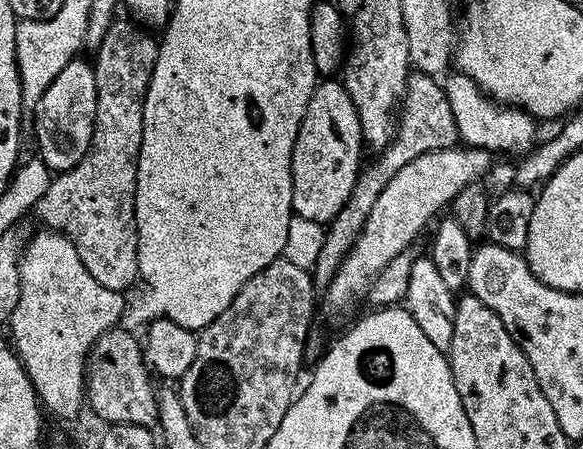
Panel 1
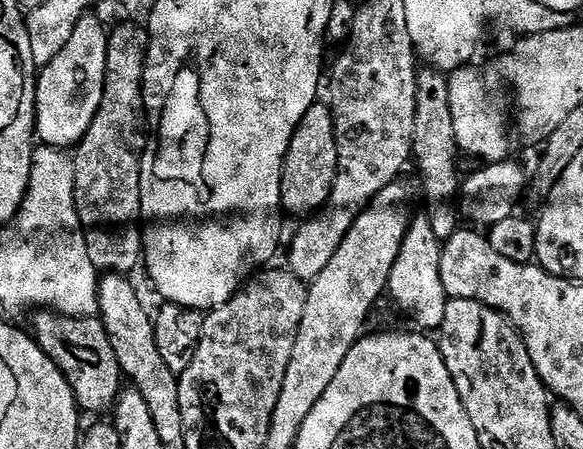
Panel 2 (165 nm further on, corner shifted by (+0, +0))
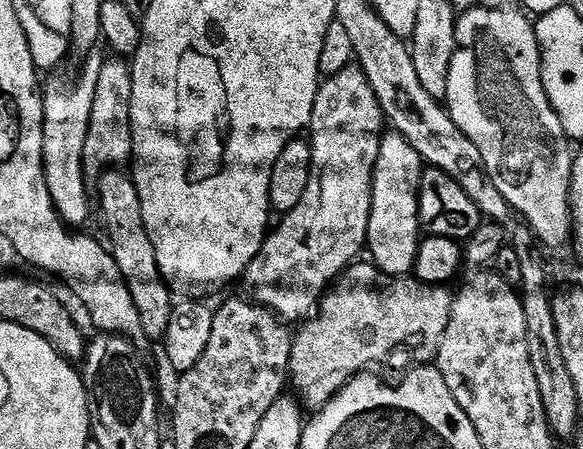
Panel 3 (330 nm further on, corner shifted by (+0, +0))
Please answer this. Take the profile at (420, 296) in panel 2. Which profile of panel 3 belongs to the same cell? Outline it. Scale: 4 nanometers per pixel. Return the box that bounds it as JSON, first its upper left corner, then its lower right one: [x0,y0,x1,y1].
[367,131,424,278]

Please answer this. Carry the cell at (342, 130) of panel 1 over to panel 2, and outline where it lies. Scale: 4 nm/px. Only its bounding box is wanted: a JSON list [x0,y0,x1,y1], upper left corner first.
[280,102,339,218]

